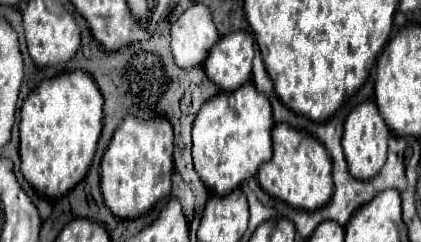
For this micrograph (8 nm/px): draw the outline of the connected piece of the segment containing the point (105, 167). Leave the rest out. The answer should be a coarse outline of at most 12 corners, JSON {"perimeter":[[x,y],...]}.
{"perimeter":[[126,114],[100,164],[116,218],[170,194],[172,124]]}

